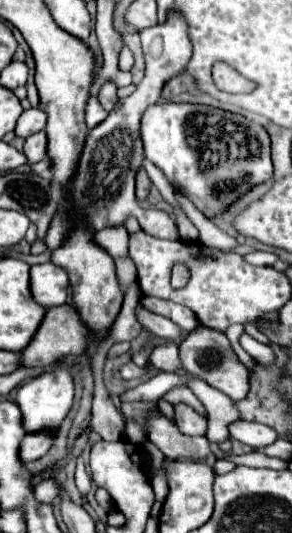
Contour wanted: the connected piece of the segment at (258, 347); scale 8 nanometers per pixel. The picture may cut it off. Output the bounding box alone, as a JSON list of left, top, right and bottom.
[239,334,275,368]

